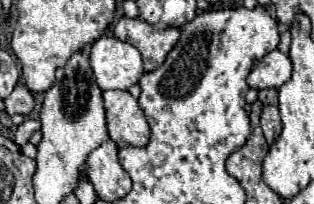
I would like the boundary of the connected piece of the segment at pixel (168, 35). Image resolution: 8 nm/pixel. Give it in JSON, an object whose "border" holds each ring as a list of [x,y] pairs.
{"border":[[[122,16],[118,20],[118,24],[114,26],[114,36],[118,40],[124,40],[124,42],[132,44],[134,48],[138,48],[138,52],[142,54],[142,60],[144,60],[144,70],[150,72],[164,62],[164,58],[168,56],[172,46],[178,42],[180,30],[178,28],[156,30],[142,18]]]}

